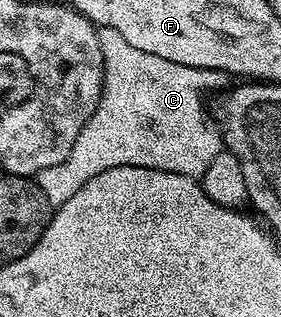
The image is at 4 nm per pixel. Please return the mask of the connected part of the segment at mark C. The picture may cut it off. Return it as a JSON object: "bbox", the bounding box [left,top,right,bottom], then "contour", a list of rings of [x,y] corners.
{"bbox":[38,27,228,205],"contour":[[[98,27],[98,40],[100,53],[104,57],[104,85],[100,105],[96,105],[96,113],[92,113],[84,129],[80,129],[80,137],[76,137],[72,153],[68,153],[68,157],[64,157],[60,165],[52,165],[38,172],[38,187],[50,198],[51,204],[60,205],[68,201],[72,193],[80,193],[80,189],[84,189],[84,185],[88,185],[92,177],[124,165],[151,167],[201,180],[212,161],[215,161],[216,155],[224,150],[222,131],[214,122],[213,114],[208,110],[208,103],[202,100],[202,95],[209,91],[221,92],[228,83],[226,72],[164,61],[164,57],[156,57],[156,53],[144,53],[144,49],[128,45],[128,41],[124,41],[124,37],[120,37],[120,33],[116,33],[116,29],[111,27]]]}

